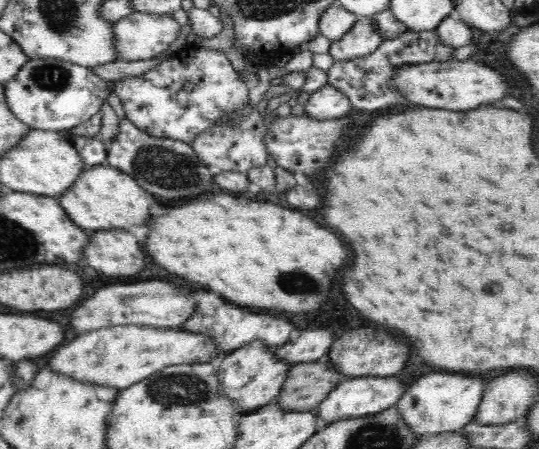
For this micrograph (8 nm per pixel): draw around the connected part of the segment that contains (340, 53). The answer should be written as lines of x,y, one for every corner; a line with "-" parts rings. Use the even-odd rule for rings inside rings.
359,18
353,29
330,45
335,61
363,57
373,53
384,40
379,24
372,18

